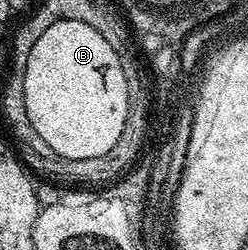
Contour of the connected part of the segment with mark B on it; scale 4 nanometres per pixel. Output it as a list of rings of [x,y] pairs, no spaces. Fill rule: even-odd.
[[[58,21],[34,41],[24,74],[24,100],[30,125],[50,145],[53,156],[63,159],[89,159],[102,157],[106,149],[114,149],[114,141],[122,137],[128,116],[128,86],[118,53],[90,25],[82,21]]]

